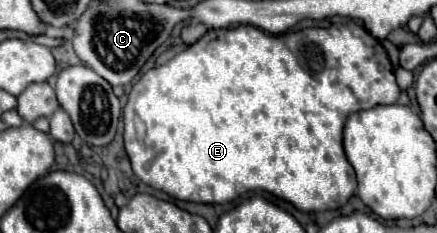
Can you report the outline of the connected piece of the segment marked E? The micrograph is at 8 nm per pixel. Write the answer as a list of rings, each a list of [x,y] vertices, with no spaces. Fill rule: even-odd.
[[[356,22],[330,26],[332,46],[330,46],[330,54],[326,58],[326,70],[324,70],[322,80],[314,80],[306,70],[302,70],[302,66],[298,66],[296,48],[292,46],[292,42],[300,40],[300,38],[302,38],[302,30],[288,31],[286,34],[280,34],[280,36],[264,34],[256,26],[208,30],[208,34],[204,38],[200,38],[196,44],[192,44],[186,50],[182,50],[180,54],[176,54],[170,62],[156,66],[152,70],[148,70],[146,74],[142,74],[140,80],[132,86],[132,92],[130,92],[128,102],[124,106],[124,144],[126,144],[126,152],[130,156],[134,174],[144,184],[148,184],[156,190],[164,190],[172,198],[184,200],[184,202],[224,204],[224,202],[230,202],[241,197],[248,191],[263,190],[286,200],[286,202],[292,202],[302,212],[324,212],[324,210],[336,210],[336,208],[344,206],[350,200],[350,196],[354,194],[354,188],[356,188],[354,168],[346,160],[344,148],[342,148],[344,122],[352,112],[368,110],[368,108],[380,106],[380,104],[396,104],[396,100],[400,96],[400,88],[394,80],[394,70],[392,70],[392,64],[388,60],[386,50],[382,48],[382,44],[374,36],[368,34],[368,30],[364,26],[360,26]],[[378,62],[382,62],[384,72],[378,70]]]

